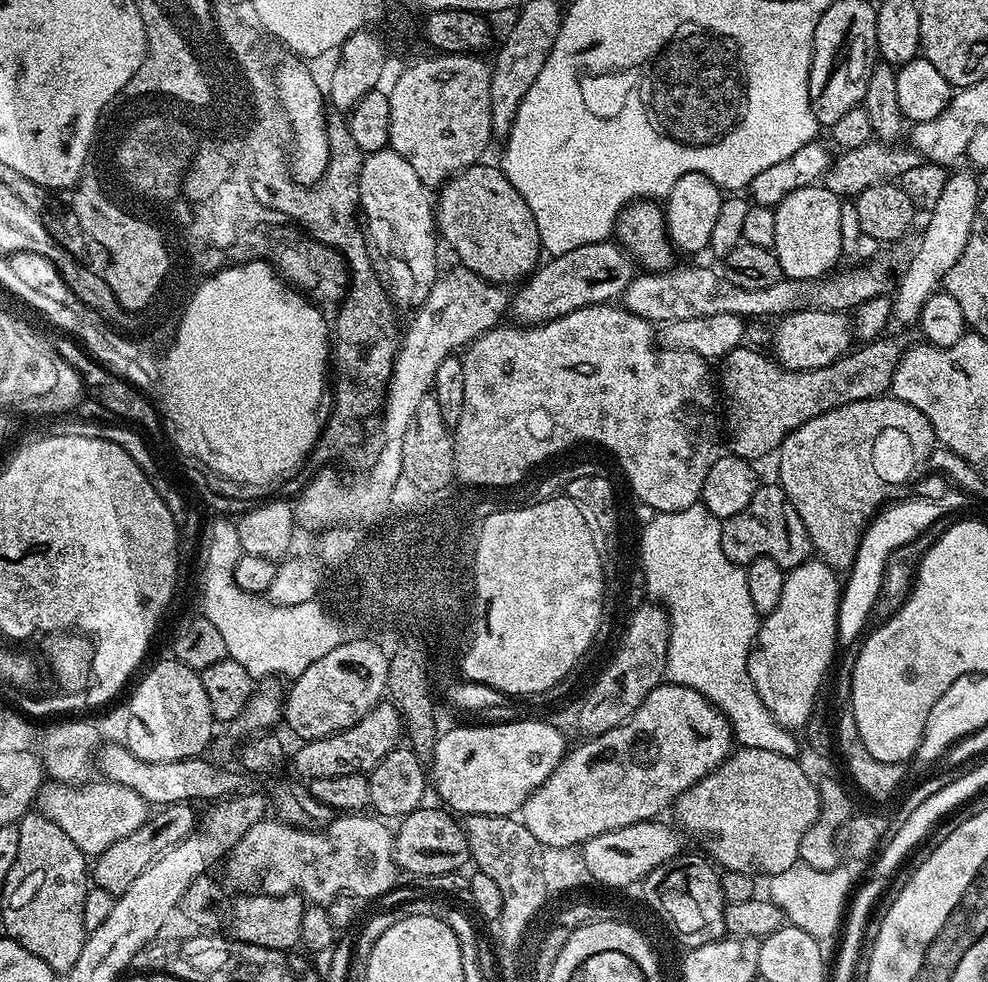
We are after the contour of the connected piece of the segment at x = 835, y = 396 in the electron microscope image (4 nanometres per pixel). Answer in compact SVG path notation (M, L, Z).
M877 338L865 343L861 352L849 351L830 366L801 372L784 368L771 355L763 356L747 346L730 350L722 358L724 369L718 372L718 388L722 393L722 416L726 421L727 451L749 462L757 462L756 460L770 455L771 452L773 455L779 449L780 443L794 430L798 430L802 422L810 422L810 418L818 418L818 414L826 414L826 410L838 410L838 406L846 406L850 402L875 400L876 397L885 395L892 387L894 370L902 355L902 348L894 341L884 339Z

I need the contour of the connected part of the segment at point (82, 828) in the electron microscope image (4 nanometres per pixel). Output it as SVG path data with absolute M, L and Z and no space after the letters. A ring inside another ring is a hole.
M101 779L100 784L77 782L62 784L45 782L40 785L40 792L34 801L35 807L54 826L62 826L70 842L84 852L85 857L95 858L106 850L106 846L114 846L118 838L126 838L126 834L134 834L138 826L142 826L150 818L150 805L134 790L127 786L118 786L114 782Z

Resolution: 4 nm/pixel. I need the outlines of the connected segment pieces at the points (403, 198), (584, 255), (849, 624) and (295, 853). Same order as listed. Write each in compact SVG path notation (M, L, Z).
M386 147L381 152L365 155L364 165L360 167L360 208L366 221L367 239L378 256L380 251L388 267L386 287L395 307L400 310L419 308L426 294L430 294L438 275L438 229L429 189L425 188L418 174L414 174L414 166L410 166L406 158Z
M611 239L593 244L578 246L578 250L569 250L561 256L553 256L545 259L537 267L531 276L527 277L519 285L520 290L511 297L510 316L513 316L515 323L520 326L531 326L533 324L545 324L554 318L562 318L574 310L582 310L591 304L606 304L623 297L626 286L630 286L634 275L634 261L619 243Z
M912 496L909 500L899 500L881 507L872 517L872 522L858 546L856 560L847 573L848 584L846 580L840 598L839 617L836 620L837 641L841 645L850 644L860 634L863 635L866 620L869 621L872 615L872 607L882 596L880 587L884 584L888 559L892 555L893 559L901 550L907 549L911 540L918 539L927 528L934 527L952 508L952 500L948 496Z
M340 814L333 819L331 824L327 824L324 828L295 828L292 824L285 824L276 818L265 818L259 820L254 826L250 826L250 830L246 830L246 834L242 838L242 842L238 842L238 846L234 846L232 851L226 857L226 865L228 864L228 876L241 889L244 894L263 893L265 896L291 896L299 894L309 905L327 906L336 896L342 894L357 896L361 901L372 900L375 896L384 896L396 884L396 876L398 877L398 869L396 867L396 855L392 852L392 841L394 839L393 829L387 828L383 819L377 818L372 814Z

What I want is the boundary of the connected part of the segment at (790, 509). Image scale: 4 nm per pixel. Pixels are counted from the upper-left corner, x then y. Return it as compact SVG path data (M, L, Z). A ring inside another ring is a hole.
M761 483L756 489L754 498L742 514L734 514L721 523L722 550L730 562L747 566L753 560L769 556L785 570L791 570L804 564L813 555L812 543L806 534L806 526L802 526L802 518L798 518L798 510L786 498L779 483Z

